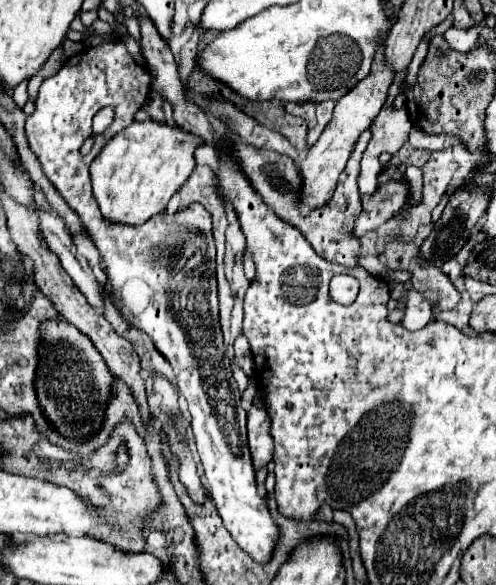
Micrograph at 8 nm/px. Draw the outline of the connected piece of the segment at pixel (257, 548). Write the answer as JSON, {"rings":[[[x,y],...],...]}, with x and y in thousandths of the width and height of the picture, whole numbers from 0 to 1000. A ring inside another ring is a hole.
{"rings":[[[246,72],[198,75],[149,92],[113,130],[81,144],[73,185],[52,202],[52,236],[60,236],[60,253],[77,267],[93,304],[161,369],[198,424],[214,455],[214,485],[230,526],[262,557],[294,568],[343,619],[359,650],[355,660],[387,708],[411,827],[456,906],[516,961],[536,961],[556,933],[560,903],[544,885],[536,855],[516,841],[496,742],[496,701],[484,694],[484,667],[448,581],[427,366],[399,345],[371,356],[371,417],[363,410],[363,421],[335,421],[323,407],[323,390],[331,397],[339,390],[335,362],[306,369],[286,386],[218,379],[181,318],[181,277],[226,229],[250,222],[270,205],[270,195],[290,181],[290,168],[298,168],[302,137],[302,123],[258,92]],[[210,181],[226,181],[234,198],[210,229],[190,232],[185,202]],[[177,232],[190,232],[190,253],[177,267],[161,267],[161,250]],[[391,386],[403,386],[403,393]]]}

